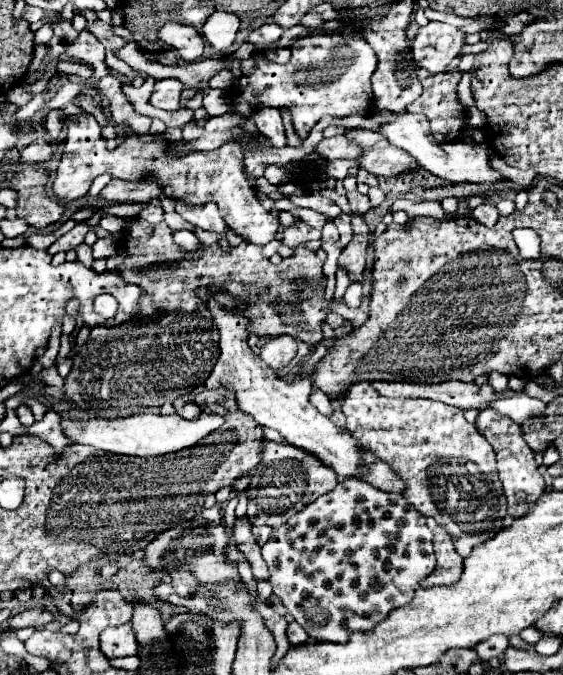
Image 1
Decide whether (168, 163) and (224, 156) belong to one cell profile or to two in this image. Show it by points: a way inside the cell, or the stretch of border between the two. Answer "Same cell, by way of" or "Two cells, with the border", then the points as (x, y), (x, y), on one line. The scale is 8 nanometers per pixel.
Same cell, by way of (198, 165)

